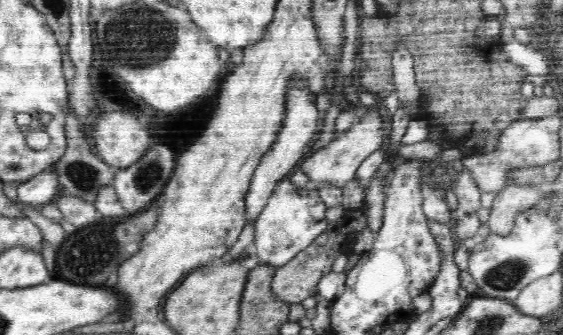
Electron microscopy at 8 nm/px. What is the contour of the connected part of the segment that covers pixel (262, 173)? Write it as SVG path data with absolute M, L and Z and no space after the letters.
M295 87L289 92L289 103L287 104L285 127L279 132L278 141L274 148L270 150L262 159L262 163L255 171L255 177L251 181L251 189L247 193L246 222L253 223L261 213L268 197L271 197L272 190L275 189L277 182L283 177L292 173L299 167L299 163L310 151L306 148L317 127L317 106L308 99L308 92L303 87Z

